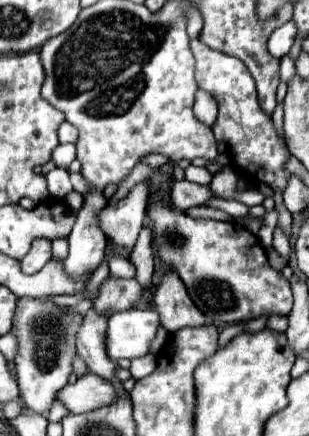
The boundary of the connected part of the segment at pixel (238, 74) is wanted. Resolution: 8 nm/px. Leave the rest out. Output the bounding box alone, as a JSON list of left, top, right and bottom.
[190,40,292,192]

